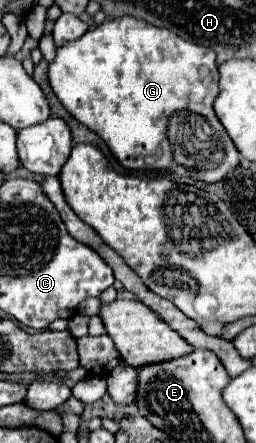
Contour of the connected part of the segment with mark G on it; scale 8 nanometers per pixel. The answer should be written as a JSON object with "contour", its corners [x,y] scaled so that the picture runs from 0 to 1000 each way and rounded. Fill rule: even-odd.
{"contour":[[[520,36],[410,45],[402,54],[348,63],[316,86],[223,104],[215,131],[191,140],[191,190],[230,230],[316,280],[402,312],[441,352],[488,379],[668,384],[699,397],[730,397],[809,415],[871,406],[934,375],[934,343],[918,330],[902,330],[887,298],[832,253],[832,226],[855,212],[848,185],[855,163],[840,117],[777,108],[770,99],[707,90],[652,63],[613,63]]]}

